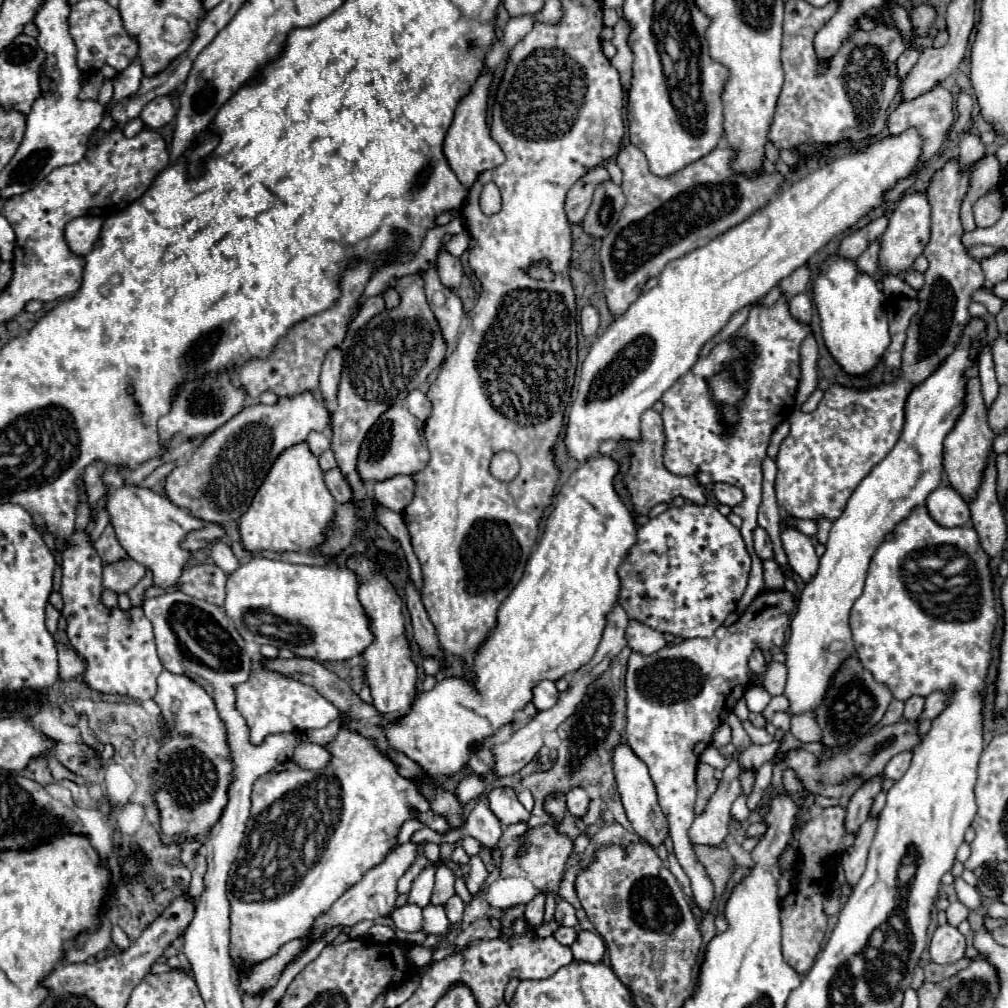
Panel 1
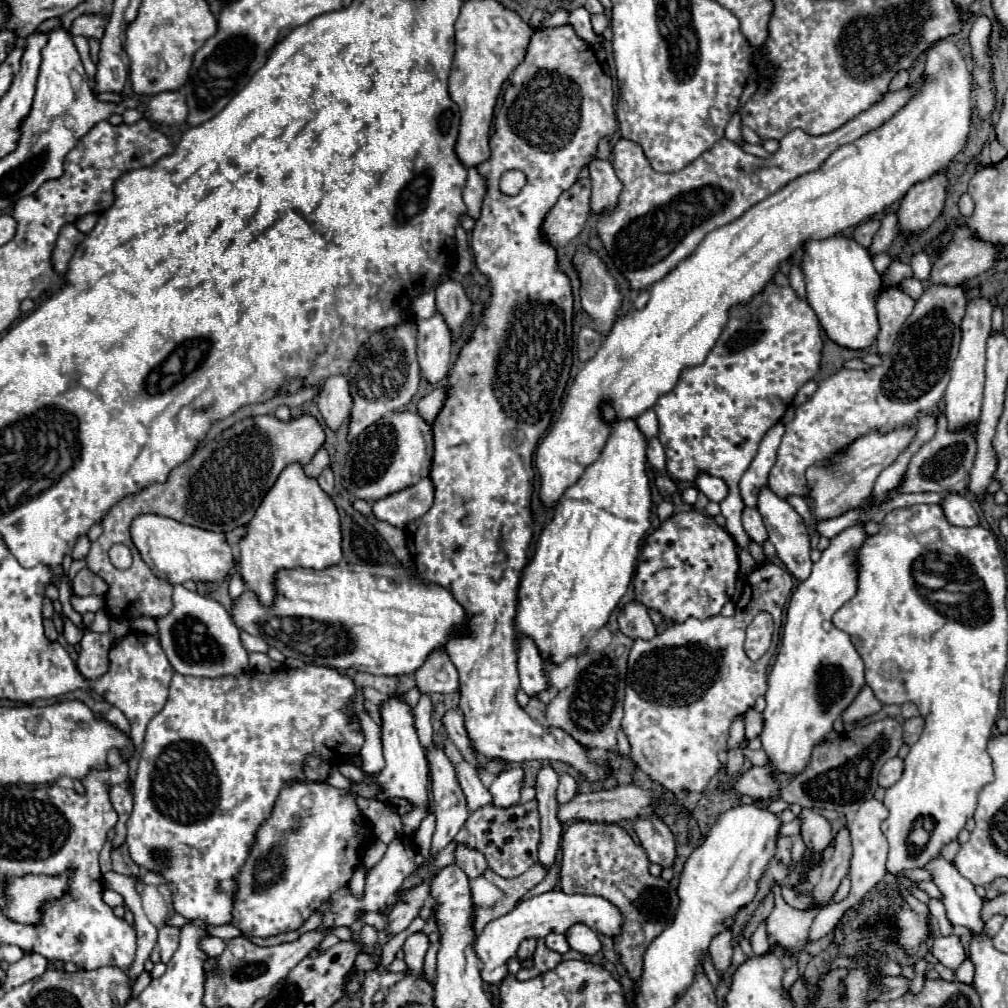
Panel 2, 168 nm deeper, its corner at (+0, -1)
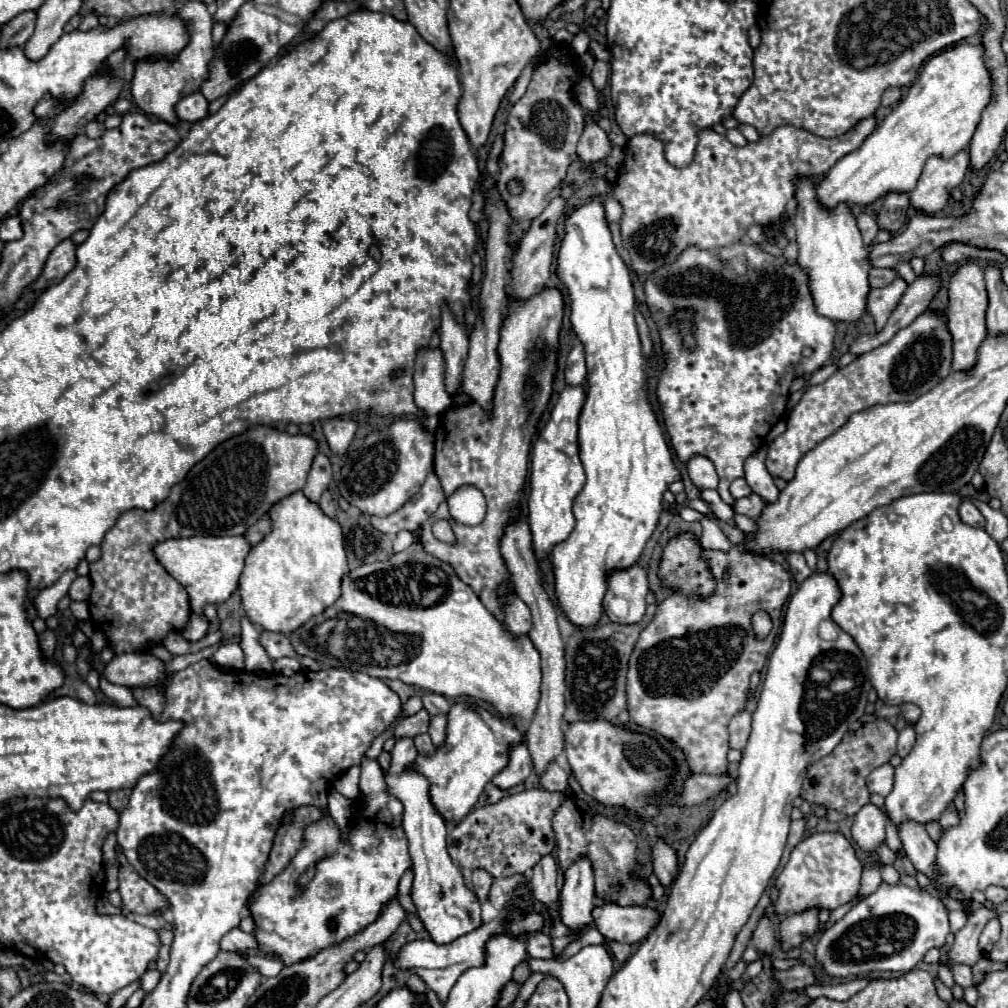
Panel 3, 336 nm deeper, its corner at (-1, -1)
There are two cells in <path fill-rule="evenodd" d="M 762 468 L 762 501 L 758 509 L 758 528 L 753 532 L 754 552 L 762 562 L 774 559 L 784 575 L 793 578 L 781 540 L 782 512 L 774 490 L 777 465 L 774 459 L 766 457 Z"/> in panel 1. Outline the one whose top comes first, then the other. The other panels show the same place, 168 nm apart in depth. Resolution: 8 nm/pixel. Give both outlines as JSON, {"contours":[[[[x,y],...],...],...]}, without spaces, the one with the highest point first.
{"contours":[[[[766,457],[763,460],[763,483],[762,501],[758,509],[758,527],[763,528],[769,535],[774,552],[774,560],[780,566],[786,577],[793,578],[792,568],[789,566],[787,553],[783,548],[781,540],[782,532],[782,512],[777,505],[774,482],[777,474],[777,465],[774,459]]],[[[758,527],[753,532],[753,538],[755,555],[758,556],[762,562],[774,559],[772,542],[770,542],[767,532],[764,532],[763,528]]]]}

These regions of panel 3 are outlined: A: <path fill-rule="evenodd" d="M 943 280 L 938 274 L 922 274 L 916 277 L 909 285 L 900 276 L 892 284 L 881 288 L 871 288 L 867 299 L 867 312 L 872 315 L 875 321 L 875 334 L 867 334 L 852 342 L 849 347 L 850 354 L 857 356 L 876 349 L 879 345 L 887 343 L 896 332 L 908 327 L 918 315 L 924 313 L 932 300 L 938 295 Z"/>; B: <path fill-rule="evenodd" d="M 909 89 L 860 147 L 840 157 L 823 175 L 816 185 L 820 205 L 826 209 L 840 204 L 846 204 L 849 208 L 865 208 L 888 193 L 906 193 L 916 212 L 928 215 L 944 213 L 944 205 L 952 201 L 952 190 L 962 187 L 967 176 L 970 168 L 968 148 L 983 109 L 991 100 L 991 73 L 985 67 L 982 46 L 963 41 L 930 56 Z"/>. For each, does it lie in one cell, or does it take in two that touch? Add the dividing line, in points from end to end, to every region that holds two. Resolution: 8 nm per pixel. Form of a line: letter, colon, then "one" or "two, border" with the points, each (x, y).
A: two, border (908, 285), (883, 327), (875, 332)
B: two, border (967, 149), (962, 149), (947, 158), (930, 156), (923, 164), (915, 185), (907, 194)

